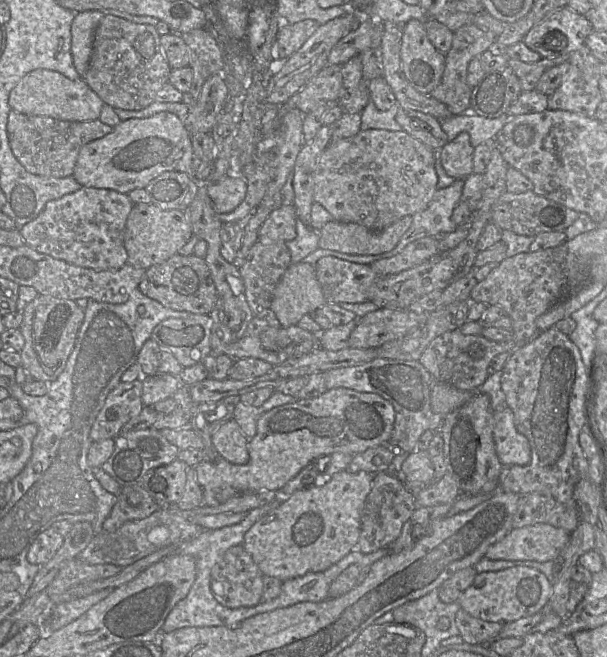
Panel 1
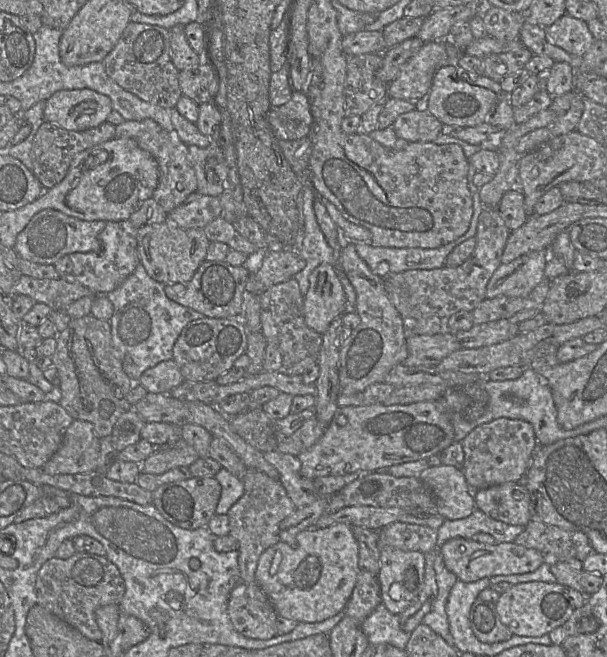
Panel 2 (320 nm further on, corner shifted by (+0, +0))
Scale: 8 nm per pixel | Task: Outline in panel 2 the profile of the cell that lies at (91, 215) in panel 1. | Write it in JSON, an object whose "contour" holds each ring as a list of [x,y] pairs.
{"contour":[[[130,220],[107,221],[99,234],[100,252],[70,253],[59,259],[54,267],[60,277],[68,282],[79,283],[96,295],[106,295],[115,290],[139,264],[137,232],[138,228]]]}

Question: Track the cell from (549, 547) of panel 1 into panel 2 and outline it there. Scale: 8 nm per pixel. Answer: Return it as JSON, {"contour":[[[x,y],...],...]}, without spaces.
{"contour":[[[458,537],[446,541],[440,551],[446,568],[464,582],[475,582],[497,575],[530,573],[537,570],[544,563],[541,552],[521,546],[516,542],[497,542],[496,544],[488,545],[474,539]]]}

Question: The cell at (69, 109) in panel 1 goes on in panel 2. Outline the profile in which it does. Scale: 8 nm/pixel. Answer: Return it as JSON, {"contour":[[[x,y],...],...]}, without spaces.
{"contour":[[[60,90],[45,101],[44,118],[67,130],[83,131],[106,122],[112,109],[110,98],[94,90]]]}

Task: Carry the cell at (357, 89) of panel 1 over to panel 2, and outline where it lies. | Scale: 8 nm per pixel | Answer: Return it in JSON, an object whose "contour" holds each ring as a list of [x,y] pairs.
{"contour":[[[445,40],[425,43],[387,84],[388,98],[408,100],[420,105],[431,89],[436,71],[448,64]]]}

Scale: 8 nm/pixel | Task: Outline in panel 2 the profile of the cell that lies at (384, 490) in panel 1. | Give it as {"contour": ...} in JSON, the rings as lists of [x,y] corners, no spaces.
{"contour":[[[380,548],[378,581],[382,603],[395,615],[415,604],[424,589],[425,556],[419,551]]]}

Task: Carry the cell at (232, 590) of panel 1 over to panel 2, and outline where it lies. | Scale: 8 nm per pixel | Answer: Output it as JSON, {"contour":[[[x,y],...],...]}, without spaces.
{"contour":[[[239,581],[230,592],[227,610],[234,628],[245,637],[266,640],[277,635],[276,611],[257,582]]]}

